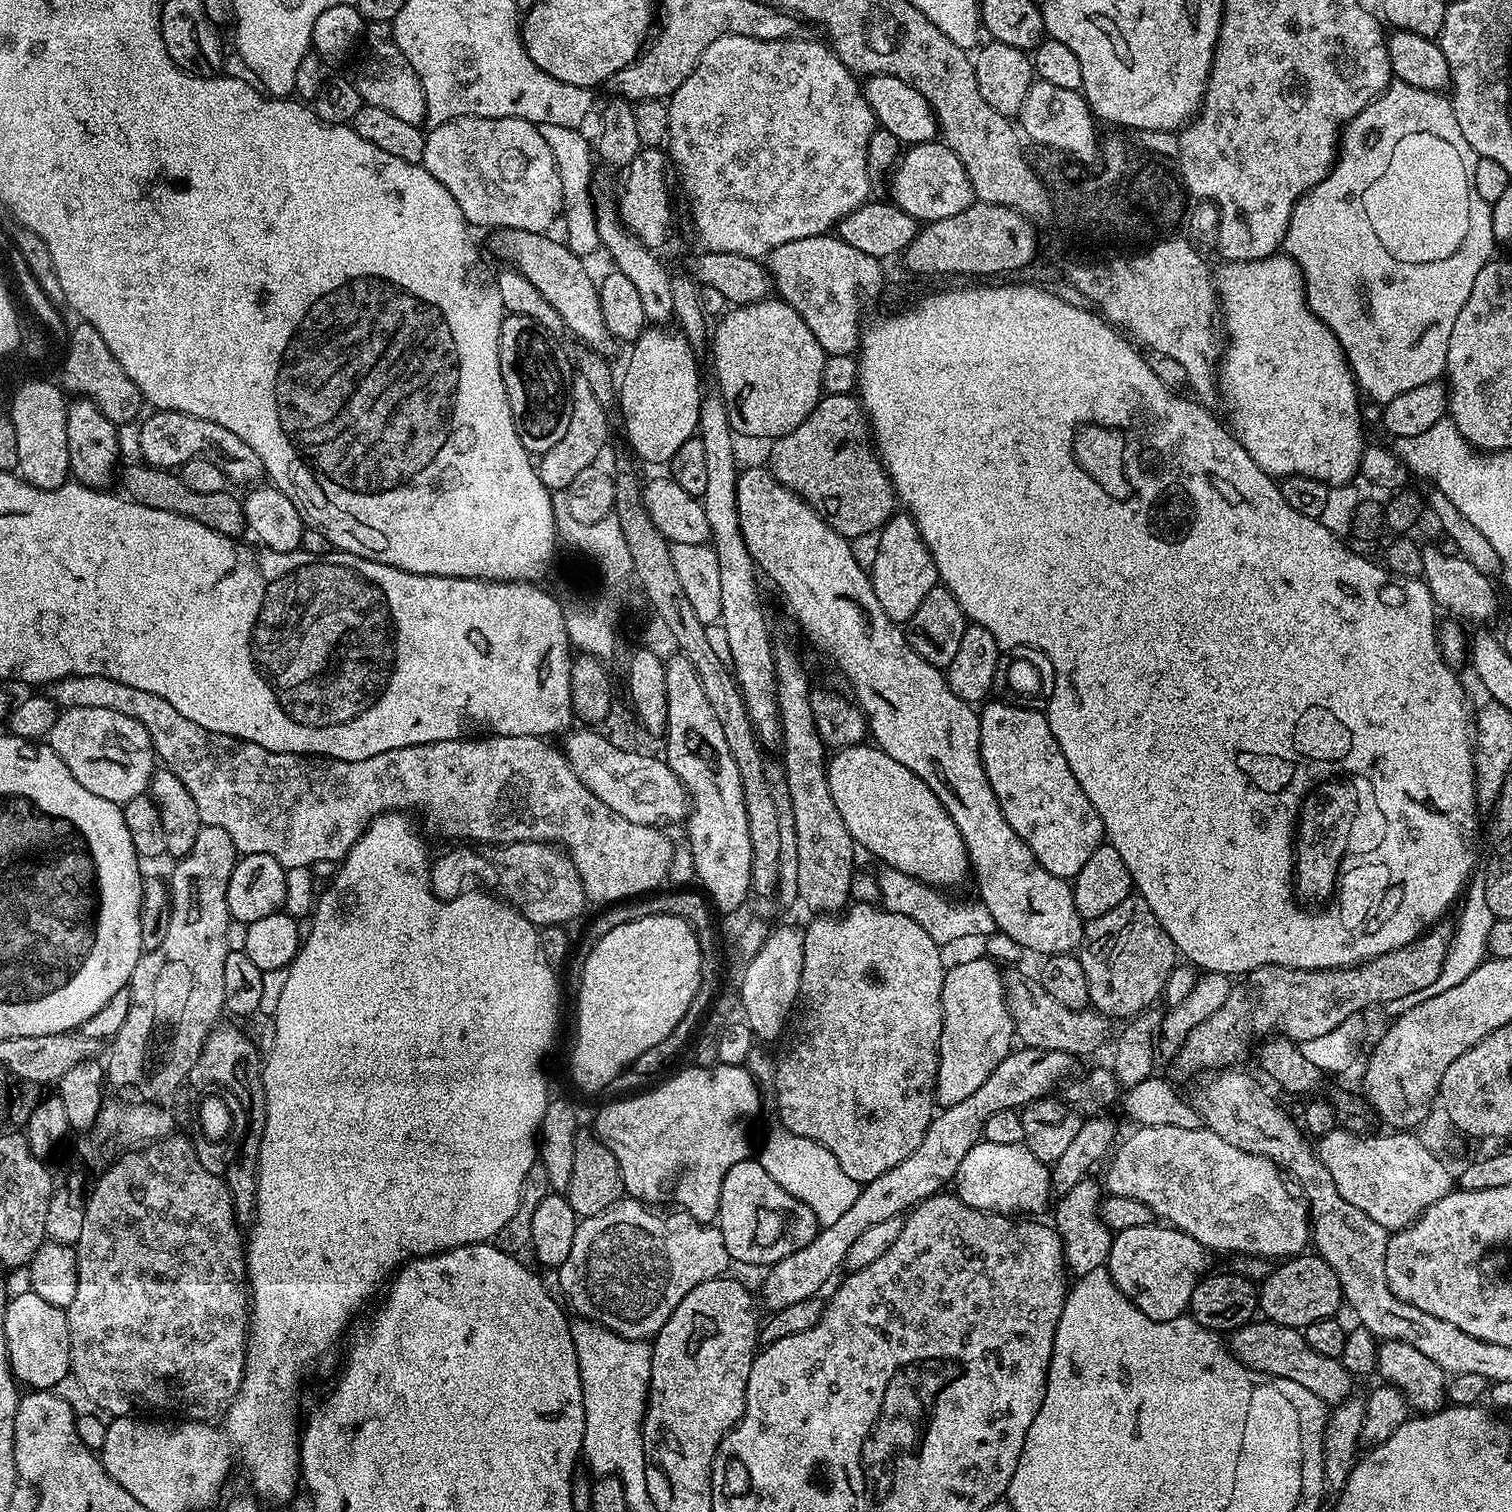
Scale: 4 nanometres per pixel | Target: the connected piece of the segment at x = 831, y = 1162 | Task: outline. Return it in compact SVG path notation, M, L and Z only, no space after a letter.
M776 1126L765 1138L758 1159L766 1174L770 1174L770 1178L774 1178L774 1182L778 1182L778 1186L782 1186L786 1194L794 1194L798 1202L814 1210L817 1225L838 1222L838 1218L842 1218L842 1214L846 1214L846 1210L854 1206L854 1198L858 1198L860 1193L861 1185L845 1174L842 1166L838 1166L838 1158L834 1158L834 1154L830 1154L826 1146L810 1138L796 1136L783 1126Z

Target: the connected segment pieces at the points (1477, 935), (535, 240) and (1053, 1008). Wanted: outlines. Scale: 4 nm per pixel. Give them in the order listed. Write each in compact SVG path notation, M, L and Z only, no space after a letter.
M1476 878L1469 883L1465 889L1461 906L1456 926L1455 928L1453 926L1449 935L1446 961L1442 964L1442 971L1438 974L1438 978L1414 994L1406 995L1403 998L1394 999L1393 1002L1384 1004L1382 1012L1385 1012L1388 1018L1400 1016L1406 1010L1413 1009L1415 1005L1426 1002L1427 999L1436 998L1439 994L1450 990L1451 987L1458 986L1459 983L1464 982L1487 959L1490 929L1497 918L1486 899L1486 888L1483 879Z
M501 228L493 231L492 236L488 240L488 244L492 247L492 252L500 260L505 260L505 265L511 266L515 271L520 272L534 286L534 290L538 290L538 294L542 294L542 298L546 298L546 302L550 302L550 306L554 306L554 310L558 310L558 314L562 314L565 329L570 333L573 332L577 336L579 343L585 348L591 348L592 351L600 353L602 356L609 358L615 357L618 341L612 336L610 330L606 326L606 318L602 316L602 302L600 301L600 289L597 281L592 281L590 273L584 269L585 261L581 257L576 256L568 249L567 243L563 239L551 240L551 235L545 233L530 233L527 230Z
M1020 972L1007 973L1004 982L1004 999L1012 1015L1014 1036L1023 1047L1037 1048L1040 1052L1065 1052L1074 1058L1088 1056L1104 1044L1108 1036L1109 1017L1095 1010L1067 1008L1046 994L1039 979L1027 980Z

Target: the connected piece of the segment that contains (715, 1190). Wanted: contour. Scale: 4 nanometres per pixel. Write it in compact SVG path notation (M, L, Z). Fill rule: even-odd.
M738 1064L689 1067L673 1080L658 1085L653 1092L606 1105L596 1116L594 1133L617 1159L623 1191L631 1199L639 1200L645 1206L672 1204L668 1206L689 1212L698 1222L712 1224L722 1198L722 1182L726 1174L730 1174L730 1166L749 1159L748 1120L754 1119L760 1112L760 1088L747 1072L747 1067Z

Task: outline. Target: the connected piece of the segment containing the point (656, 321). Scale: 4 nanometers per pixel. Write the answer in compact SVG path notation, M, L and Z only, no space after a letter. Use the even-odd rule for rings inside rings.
M600 182L592 185L592 203L596 206L596 221L598 222L598 238L603 251L612 255L615 271L626 274L630 282L638 290L642 301L645 321L656 326L667 325L674 317L674 297L670 290L673 273L659 260L657 253L648 248L642 241L620 220L617 208L618 196L608 184Z

